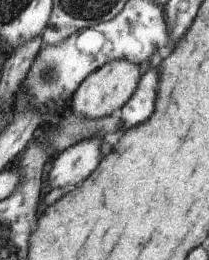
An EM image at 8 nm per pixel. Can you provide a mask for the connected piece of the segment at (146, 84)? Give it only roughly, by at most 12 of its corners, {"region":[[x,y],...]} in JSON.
{"region":[[157,70],[140,76],[132,98],[117,114],[121,130],[143,123],[153,113]]}

